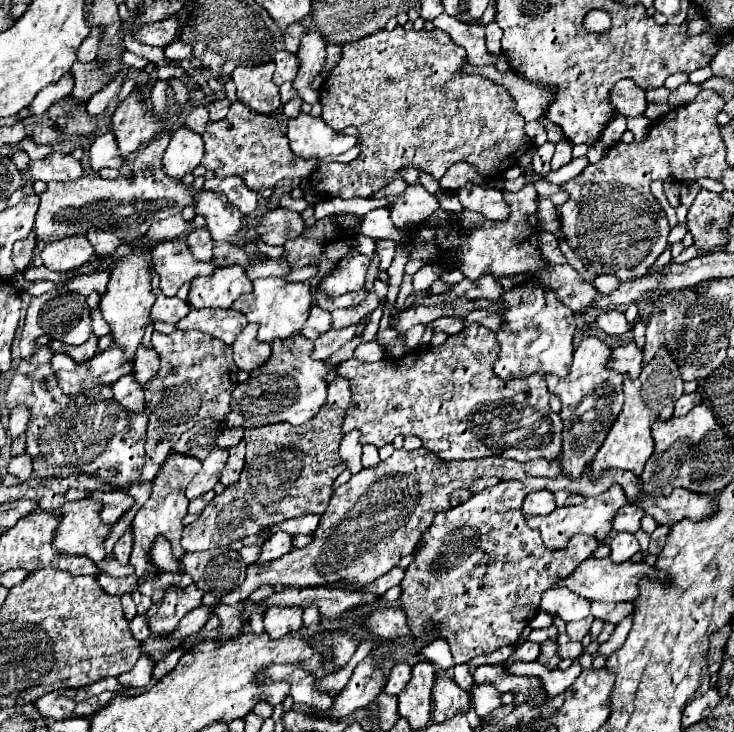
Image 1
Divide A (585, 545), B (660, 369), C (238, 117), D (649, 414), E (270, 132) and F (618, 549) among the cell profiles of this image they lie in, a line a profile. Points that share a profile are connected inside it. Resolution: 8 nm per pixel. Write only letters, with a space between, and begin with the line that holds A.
A
B D
C E
F

